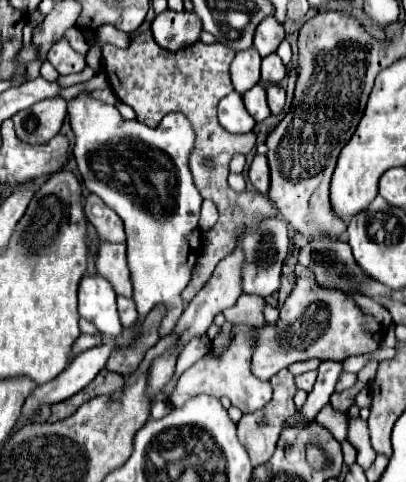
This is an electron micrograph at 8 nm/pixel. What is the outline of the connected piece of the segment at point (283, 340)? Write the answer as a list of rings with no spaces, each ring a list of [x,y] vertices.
[[[296,264],[296,286],[280,308],[280,316],[276,324],[258,326],[256,346],[252,354],[252,374],[260,380],[270,380],[282,368],[288,368],[300,360],[336,360],[342,362],[348,356],[370,354],[378,348],[382,340],[382,324],[378,324],[372,316],[366,316],[356,302],[342,292],[324,290],[316,286],[316,280],[308,268]]]

